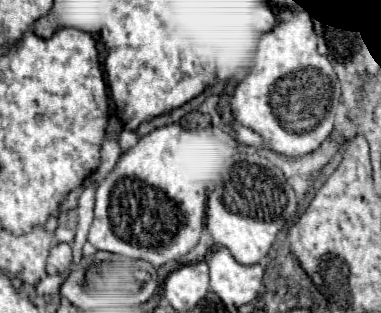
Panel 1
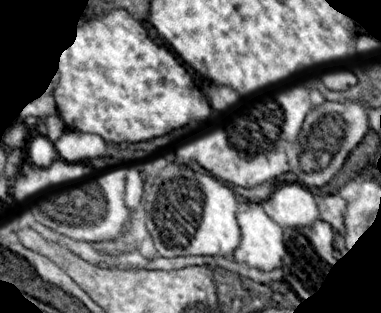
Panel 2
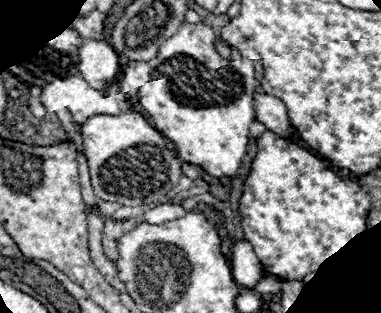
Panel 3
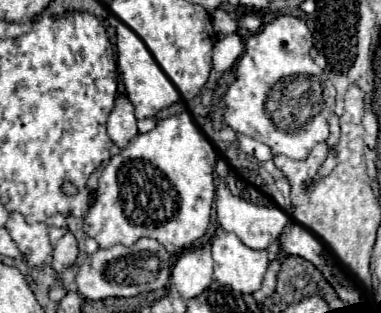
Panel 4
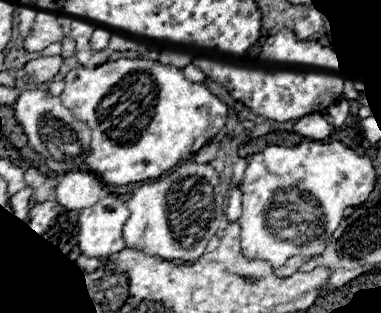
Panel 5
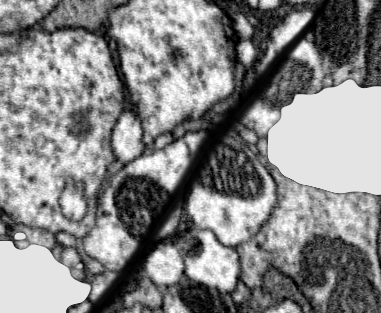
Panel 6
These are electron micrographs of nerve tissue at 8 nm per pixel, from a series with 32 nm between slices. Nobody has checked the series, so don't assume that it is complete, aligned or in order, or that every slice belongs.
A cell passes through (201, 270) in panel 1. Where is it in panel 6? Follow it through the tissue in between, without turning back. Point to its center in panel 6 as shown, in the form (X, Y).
(164, 266)

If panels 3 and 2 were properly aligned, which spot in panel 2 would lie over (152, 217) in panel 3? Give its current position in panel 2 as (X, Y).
(131, 204)

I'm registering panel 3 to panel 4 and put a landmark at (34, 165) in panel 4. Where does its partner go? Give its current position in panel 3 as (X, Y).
(288, 31)

